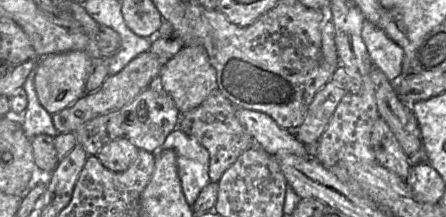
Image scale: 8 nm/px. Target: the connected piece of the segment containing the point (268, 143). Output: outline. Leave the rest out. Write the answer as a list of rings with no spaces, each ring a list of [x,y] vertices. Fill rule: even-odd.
[[[236,108],[236,116],[247,132],[253,137],[256,145],[271,156],[278,153],[290,153],[304,158],[309,157],[305,144],[300,142],[294,132],[283,129],[268,115],[244,108]]]

